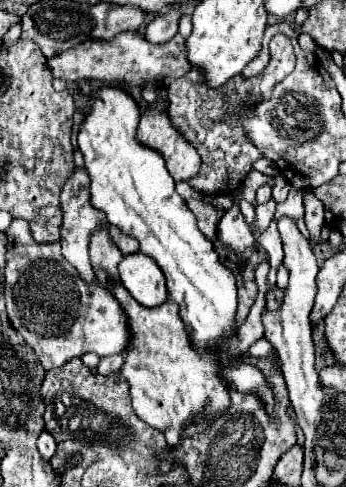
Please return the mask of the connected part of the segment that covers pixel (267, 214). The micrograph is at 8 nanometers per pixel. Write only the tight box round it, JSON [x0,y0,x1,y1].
[254,200,276,232]

